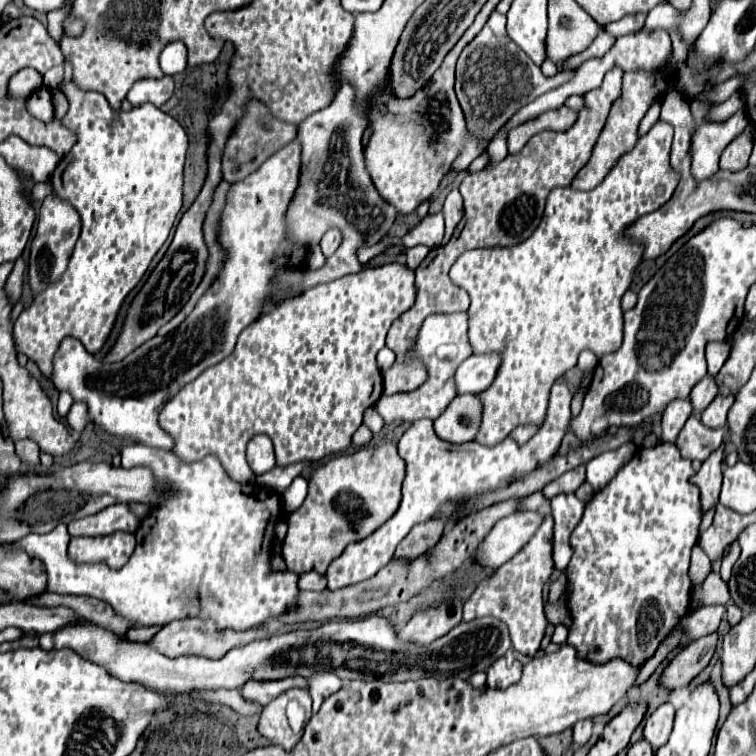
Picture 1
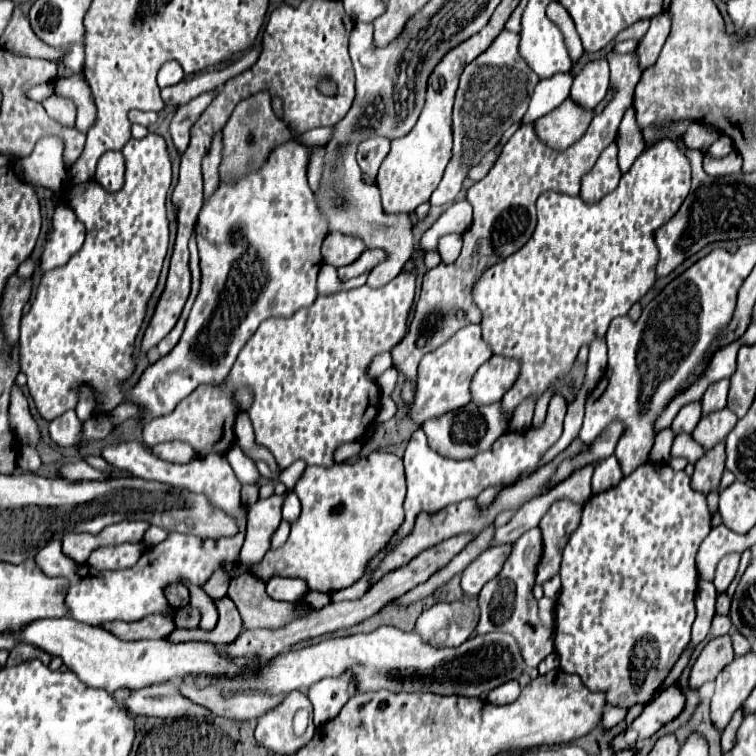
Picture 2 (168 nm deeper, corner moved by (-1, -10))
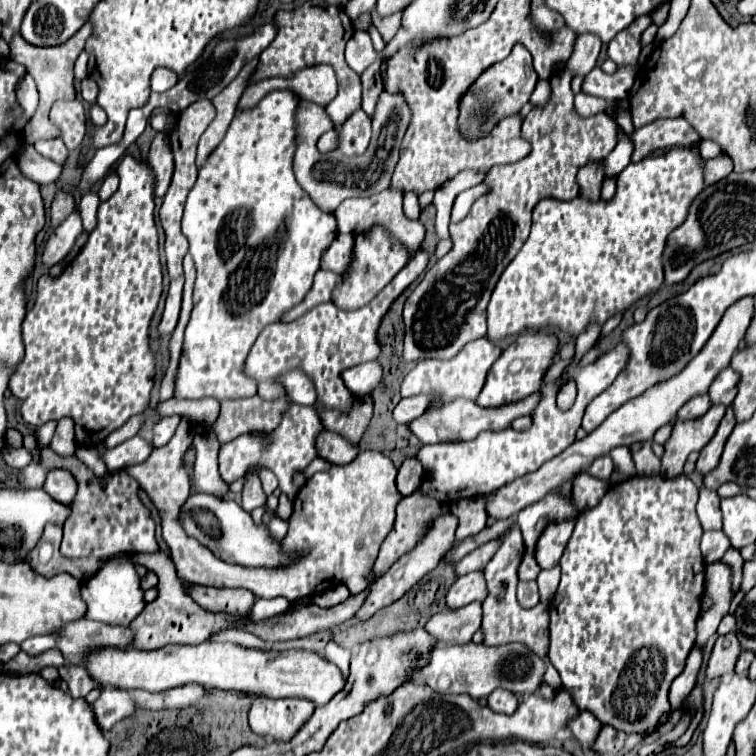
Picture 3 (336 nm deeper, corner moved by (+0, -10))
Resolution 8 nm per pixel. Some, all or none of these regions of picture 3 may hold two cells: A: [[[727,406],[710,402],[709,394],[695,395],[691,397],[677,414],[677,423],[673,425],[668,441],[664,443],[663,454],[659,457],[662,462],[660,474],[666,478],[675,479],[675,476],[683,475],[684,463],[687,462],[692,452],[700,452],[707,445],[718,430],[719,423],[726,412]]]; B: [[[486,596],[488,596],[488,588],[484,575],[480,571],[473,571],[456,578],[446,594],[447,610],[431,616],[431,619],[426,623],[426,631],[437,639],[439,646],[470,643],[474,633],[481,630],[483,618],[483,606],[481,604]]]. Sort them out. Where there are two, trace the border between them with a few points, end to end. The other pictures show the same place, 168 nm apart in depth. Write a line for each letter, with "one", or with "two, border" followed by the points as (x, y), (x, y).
A: two, border (713, 404), (697, 418), (677, 420)
B: two, border (480, 604), (477, 601), (470, 601), (459, 609), (447, 610)

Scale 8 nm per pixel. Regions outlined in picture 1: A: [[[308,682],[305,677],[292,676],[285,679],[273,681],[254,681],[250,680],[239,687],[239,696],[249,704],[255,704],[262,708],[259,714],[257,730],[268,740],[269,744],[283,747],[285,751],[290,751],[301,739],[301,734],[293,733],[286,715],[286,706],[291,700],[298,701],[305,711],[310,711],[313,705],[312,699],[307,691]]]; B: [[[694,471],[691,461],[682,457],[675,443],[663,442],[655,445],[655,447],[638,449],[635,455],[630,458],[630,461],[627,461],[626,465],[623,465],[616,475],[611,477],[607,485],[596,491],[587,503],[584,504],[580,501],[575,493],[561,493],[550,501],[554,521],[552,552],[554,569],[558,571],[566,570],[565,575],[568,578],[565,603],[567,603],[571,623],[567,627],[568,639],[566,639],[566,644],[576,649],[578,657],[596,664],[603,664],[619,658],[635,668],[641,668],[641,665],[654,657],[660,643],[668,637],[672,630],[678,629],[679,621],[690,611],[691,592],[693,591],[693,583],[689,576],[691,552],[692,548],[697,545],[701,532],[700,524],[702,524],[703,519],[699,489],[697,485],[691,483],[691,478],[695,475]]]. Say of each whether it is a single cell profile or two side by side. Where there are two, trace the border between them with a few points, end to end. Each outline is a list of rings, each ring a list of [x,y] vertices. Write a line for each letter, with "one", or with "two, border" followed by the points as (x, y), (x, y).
A: two, border (306, 688), (287, 688), (274, 696), (263, 708)
B: two, border (585, 504), (581, 517), (569, 537), (568, 544), (572, 551), (565, 569)

